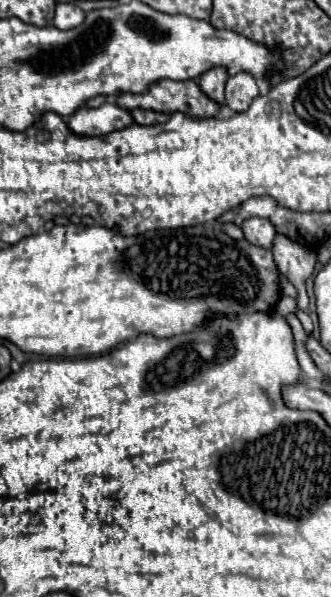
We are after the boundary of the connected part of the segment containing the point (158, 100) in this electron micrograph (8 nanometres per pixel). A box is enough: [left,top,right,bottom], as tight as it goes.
[116,79,222,117]

